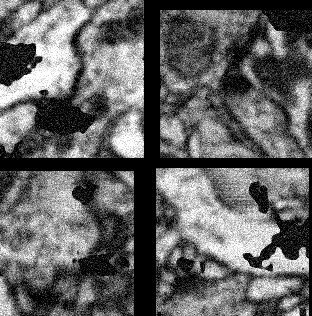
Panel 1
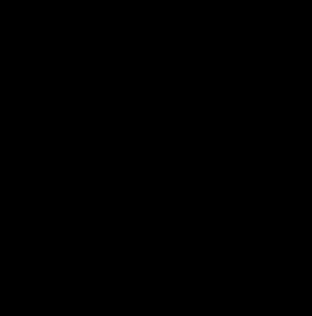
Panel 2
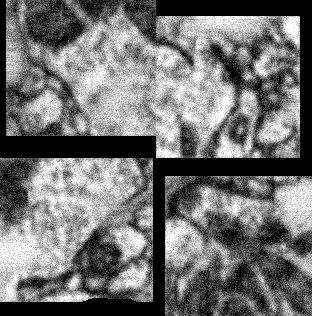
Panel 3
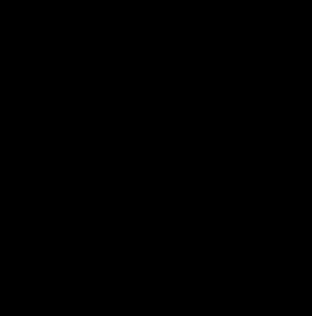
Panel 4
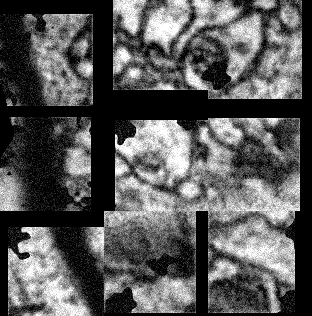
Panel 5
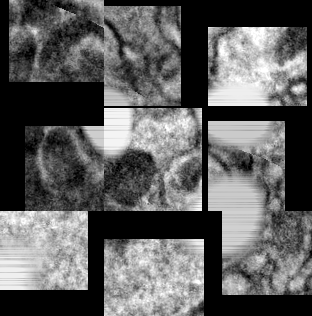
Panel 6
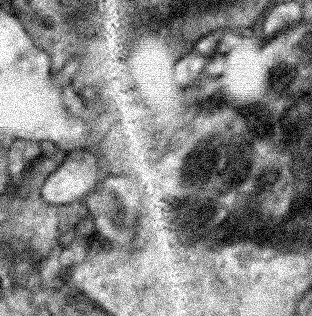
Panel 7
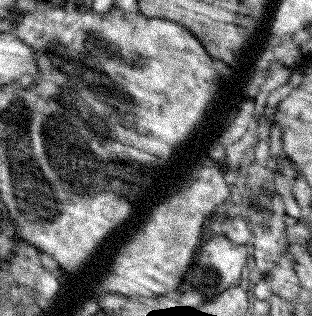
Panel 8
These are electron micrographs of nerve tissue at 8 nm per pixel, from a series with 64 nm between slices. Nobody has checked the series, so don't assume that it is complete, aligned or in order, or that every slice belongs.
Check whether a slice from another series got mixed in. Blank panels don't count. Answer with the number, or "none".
5

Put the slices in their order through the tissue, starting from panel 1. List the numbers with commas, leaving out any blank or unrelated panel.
1, 7, 6, 3, 8

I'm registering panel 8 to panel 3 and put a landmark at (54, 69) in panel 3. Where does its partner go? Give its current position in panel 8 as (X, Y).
(45, 248)

